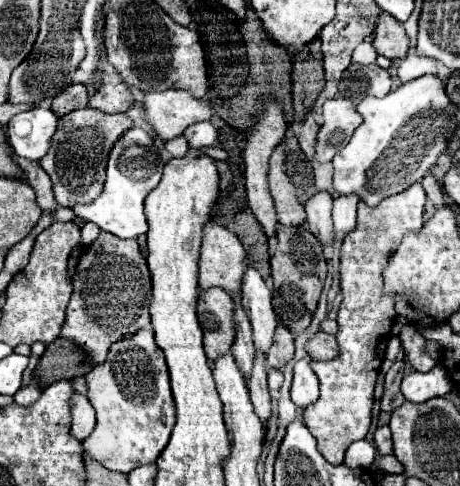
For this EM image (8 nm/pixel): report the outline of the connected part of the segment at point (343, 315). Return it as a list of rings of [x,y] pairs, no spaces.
[[[413,183],[403,193],[383,199],[377,207],[359,203],[357,227],[343,241],[339,265],[343,301],[337,311],[339,331],[335,335],[339,353],[331,361],[311,361],[311,367],[321,383],[321,393],[319,399],[303,411],[303,421],[317,439],[321,455],[333,465],[341,465],[345,449],[353,441],[367,435],[371,423],[373,389],[397,315],[395,295],[387,295],[383,291],[383,269],[387,267],[389,255],[397,251],[403,235],[409,231],[415,233],[423,227],[423,211],[425,189],[421,183]]]

